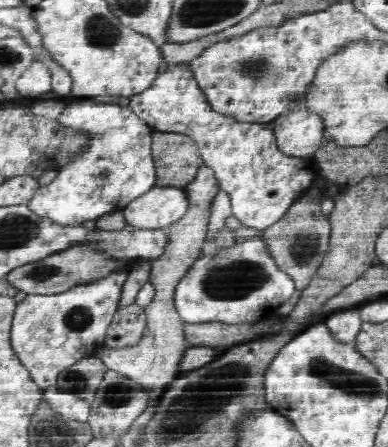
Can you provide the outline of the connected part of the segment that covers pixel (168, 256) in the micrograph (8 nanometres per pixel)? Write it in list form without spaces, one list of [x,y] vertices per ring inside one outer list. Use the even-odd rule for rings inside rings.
[[[205,162],[198,167],[194,179],[186,183],[182,192],[186,194],[186,213],[178,221],[163,228],[166,232],[166,245],[158,258],[150,259],[151,275],[149,282],[156,288],[156,295],[145,307],[146,327],[142,337],[134,345],[126,347],[108,347],[98,344],[95,355],[106,364],[108,370],[114,370],[134,381],[141,381],[153,389],[153,393],[161,395],[166,386],[181,374],[180,364],[187,352],[185,336],[185,321],[178,313],[175,304],[175,293],[180,280],[186,275],[190,266],[203,252],[203,243],[209,233],[210,221],[213,215],[213,203],[221,183],[212,165]]]

